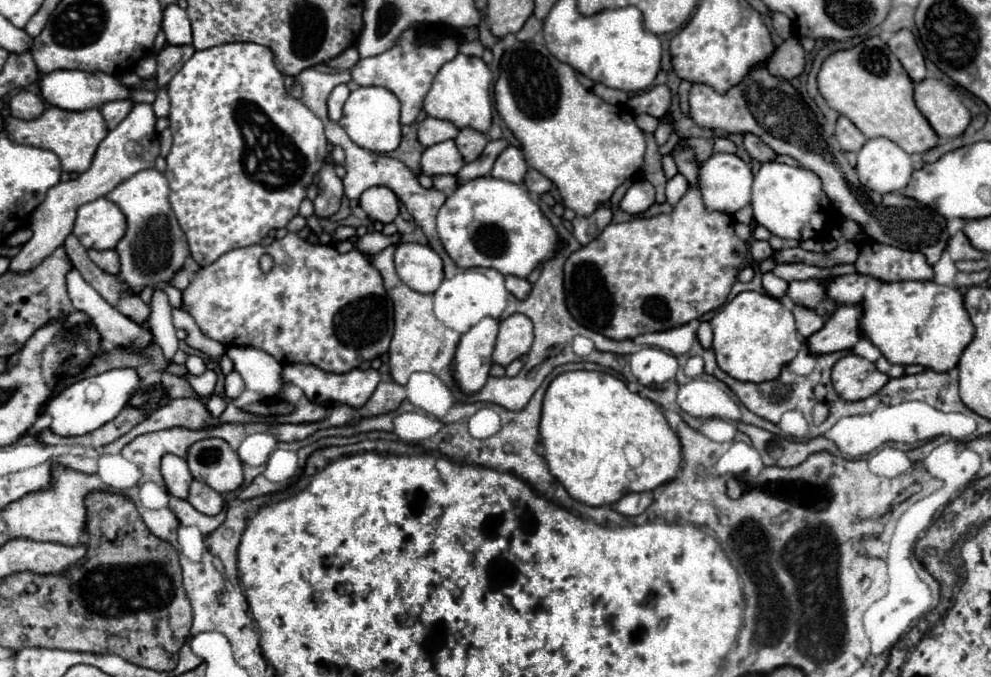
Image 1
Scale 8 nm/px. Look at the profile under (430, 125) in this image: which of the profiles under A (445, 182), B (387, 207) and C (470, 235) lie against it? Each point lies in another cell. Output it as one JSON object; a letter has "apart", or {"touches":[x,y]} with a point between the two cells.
{"A":"apart","B":"apart","C":"apart"}

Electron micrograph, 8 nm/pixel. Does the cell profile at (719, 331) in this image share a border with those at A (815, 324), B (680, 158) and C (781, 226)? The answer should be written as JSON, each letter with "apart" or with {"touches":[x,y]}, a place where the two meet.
{"A":{"touches":[796,325]},"B":{"touches":[720,307]},"C":"apart"}

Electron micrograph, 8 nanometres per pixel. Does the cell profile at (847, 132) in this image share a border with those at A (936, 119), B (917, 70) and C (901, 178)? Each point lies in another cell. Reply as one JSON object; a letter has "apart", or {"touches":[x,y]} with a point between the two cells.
{"A":"apart","B":"apart","C":{"touches":[860,147]}}

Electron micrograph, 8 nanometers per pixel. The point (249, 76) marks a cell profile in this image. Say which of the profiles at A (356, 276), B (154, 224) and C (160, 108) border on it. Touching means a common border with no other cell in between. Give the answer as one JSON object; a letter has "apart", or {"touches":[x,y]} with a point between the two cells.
{"A":{"touches":[228,251]},"B":{"touches":[175,214]},"C":{"touches":[169,101]}}

